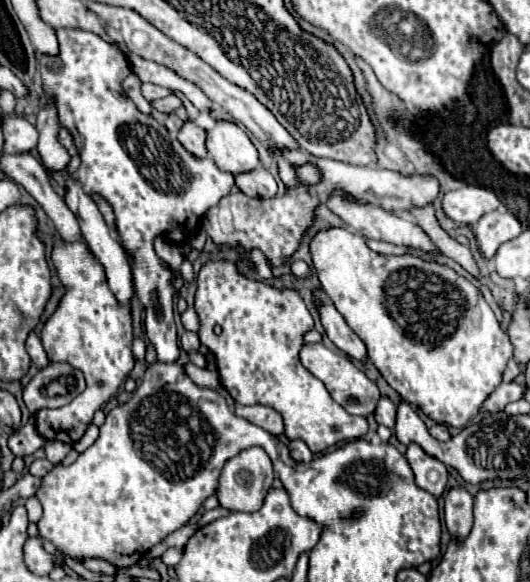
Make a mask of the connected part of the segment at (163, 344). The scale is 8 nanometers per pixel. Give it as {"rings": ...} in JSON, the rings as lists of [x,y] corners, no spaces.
{"rings":[[[61,28],[57,30],[59,38],[59,56],[49,58],[41,56],[39,68],[43,78],[43,92],[45,98],[53,96],[57,98],[57,110],[59,110],[59,122],[65,126],[73,138],[75,146],[81,156],[81,166],[73,172],[73,176],[79,180],[87,194],[101,194],[115,210],[117,218],[117,232],[121,236],[121,244],[125,250],[133,256],[133,276],[137,284],[137,294],[145,306],[145,334],[149,342],[155,348],[157,362],[171,364],[177,362],[181,356],[179,344],[177,344],[177,332],[173,322],[173,286],[171,286],[171,270],[163,266],[163,260],[153,250],[155,236],[167,236],[171,240],[187,240],[195,234],[201,218],[205,212],[217,204],[223,196],[227,196],[233,188],[233,176],[227,172],[221,172],[217,164],[211,158],[195,158],[191,156],[175,136],[167,132],[165,126],[161,126],[153,116],[141,114],[135,104],[123,94],[121,82],[131,74],[129,62],[113,44],[101,40],[99,36],[85,32],[85,30],[69,30]]]}

